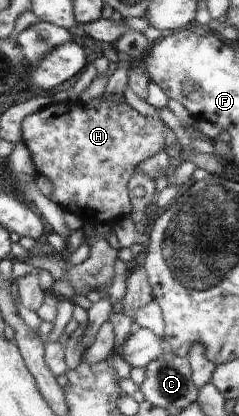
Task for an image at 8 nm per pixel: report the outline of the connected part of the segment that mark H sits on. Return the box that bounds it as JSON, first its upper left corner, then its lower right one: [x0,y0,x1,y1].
[22,94,167,227]

